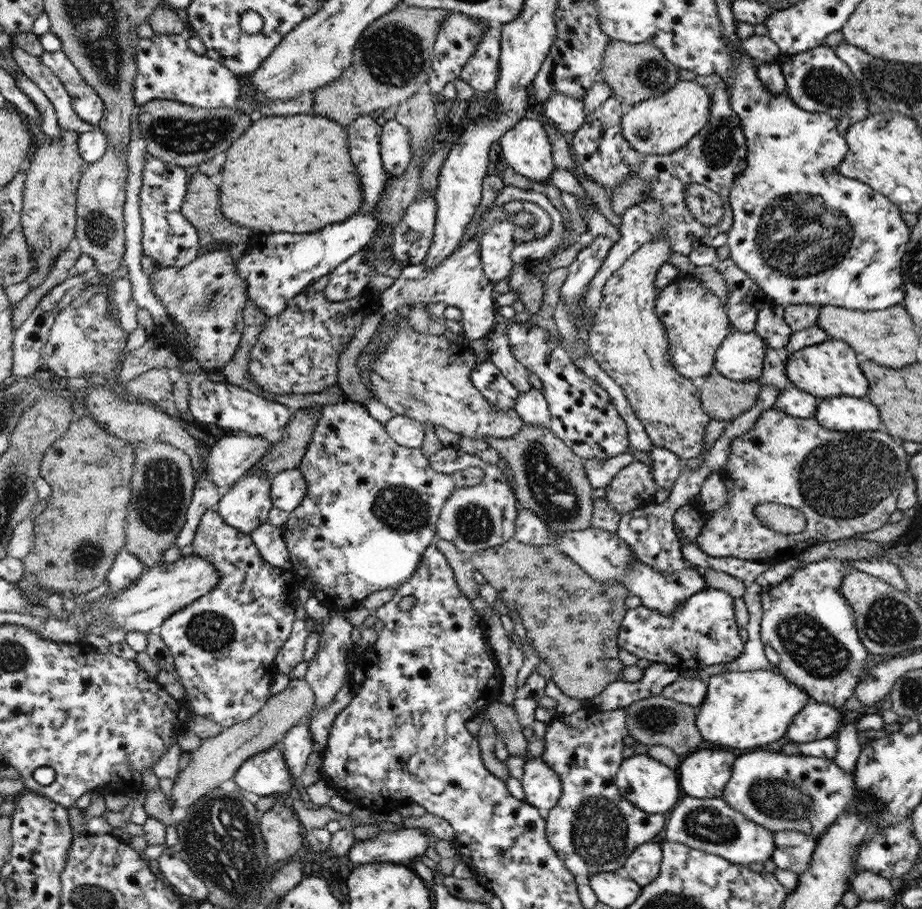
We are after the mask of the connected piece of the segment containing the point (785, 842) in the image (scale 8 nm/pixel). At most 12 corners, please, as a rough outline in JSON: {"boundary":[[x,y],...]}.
{"boundary":[[773,831],[777,868],[800,873],[817,844],[800,831]]}

